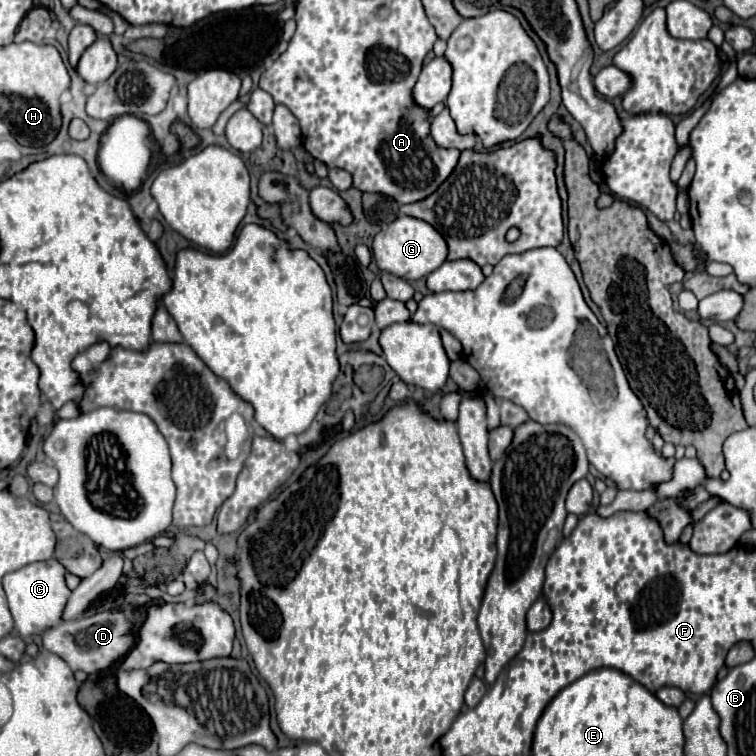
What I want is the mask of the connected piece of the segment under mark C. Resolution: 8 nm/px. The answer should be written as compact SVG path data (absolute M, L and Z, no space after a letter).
M50 559L50 561L30 563L4 577L4 591L8 597L10 613L22 637L44 633L48 627L64 621L62 611L70 597L70 589L64 583L64 575L66 575L66 569L56 559Z

